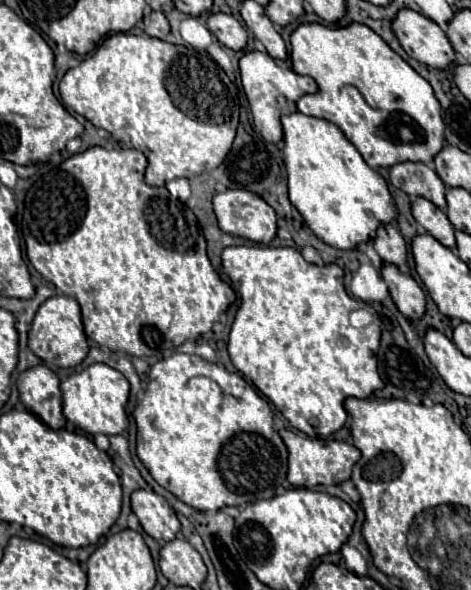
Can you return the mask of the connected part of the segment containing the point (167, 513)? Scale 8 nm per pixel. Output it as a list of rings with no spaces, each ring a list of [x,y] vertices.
[[[152,490],[132,492],[132,510],[144,532],[158,542],[170,542],[180,530],[180,522],[172,506]]]

